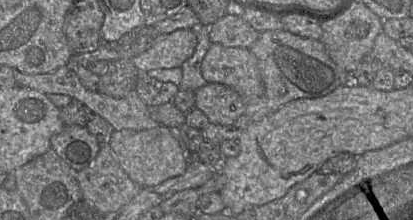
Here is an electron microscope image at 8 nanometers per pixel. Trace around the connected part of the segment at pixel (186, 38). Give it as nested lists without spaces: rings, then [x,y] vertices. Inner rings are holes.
[[[179,29],[155,37],[153,46],[146,52],[134,56],[132,63],[138,71],[181,67],[196,48],[197,36],[193,29]]]

